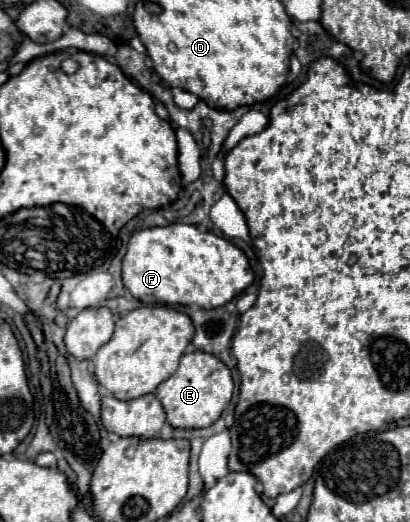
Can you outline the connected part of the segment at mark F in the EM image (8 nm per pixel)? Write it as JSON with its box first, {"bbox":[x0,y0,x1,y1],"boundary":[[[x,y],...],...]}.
{"bbox":[123,223,253,309],"boundary":[[[171,223],[135,231],[123,257],[123,283],[143,303],[199,305],[213,309],[229,303],[253,283],[247,255],[225,237],[201,231],[197,225]]]}

